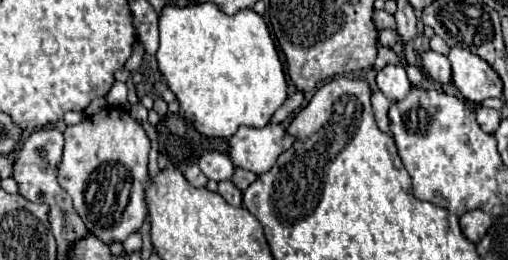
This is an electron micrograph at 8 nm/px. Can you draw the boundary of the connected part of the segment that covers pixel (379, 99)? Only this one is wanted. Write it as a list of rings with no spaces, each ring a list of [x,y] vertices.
[[[375,91],[373,97],[371,97],[371,105],[373,105],[373,113],[375,113],[375,121],[377,121],[377,127],[387,133],[391,137],[391,129],[389,129],[389,119],[387,119],[387,111],[389,111],[389,99],[381,93],[381,91]]]

